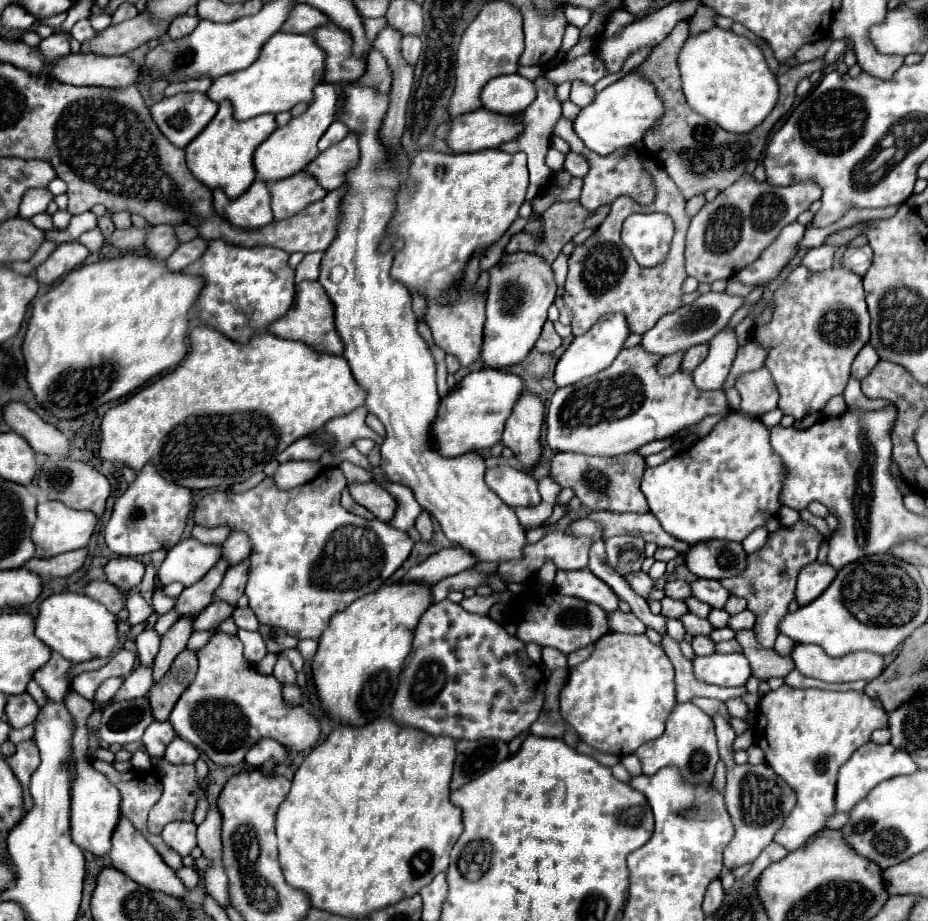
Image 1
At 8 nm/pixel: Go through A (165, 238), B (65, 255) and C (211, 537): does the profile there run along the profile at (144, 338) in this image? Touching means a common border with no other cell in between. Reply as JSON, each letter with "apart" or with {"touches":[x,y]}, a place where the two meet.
{"A":{"touches":[153,257]},"B":{"touches":[66,274]},"C":"apart"}

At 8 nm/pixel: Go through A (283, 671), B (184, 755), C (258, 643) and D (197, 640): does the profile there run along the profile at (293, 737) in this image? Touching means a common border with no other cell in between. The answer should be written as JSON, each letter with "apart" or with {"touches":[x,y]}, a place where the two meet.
{"A":{"touches":[277,678]},"B":{"touches":[190,742]},"C":{"touches":[243,651]},"D":{"touches":[206,641]}}

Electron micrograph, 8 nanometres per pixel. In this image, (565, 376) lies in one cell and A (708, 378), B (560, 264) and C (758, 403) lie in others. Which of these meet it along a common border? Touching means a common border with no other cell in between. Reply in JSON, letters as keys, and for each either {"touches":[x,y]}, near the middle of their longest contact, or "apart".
{"A":"apart","B":"apart","C":"apart"}

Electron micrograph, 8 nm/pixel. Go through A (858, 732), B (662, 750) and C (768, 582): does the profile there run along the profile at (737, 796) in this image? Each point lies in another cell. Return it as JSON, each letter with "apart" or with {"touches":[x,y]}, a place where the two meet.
{"A":{"touches":[786,784]},"B":{"touches":[716,737]},"C":"apart"}

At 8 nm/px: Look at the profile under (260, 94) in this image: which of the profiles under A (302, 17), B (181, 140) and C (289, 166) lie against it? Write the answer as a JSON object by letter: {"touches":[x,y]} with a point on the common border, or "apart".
{"A":{"touches":[296,32]},"B":{"touches":[212,99]},"C":{"touches":[313,92]}}

